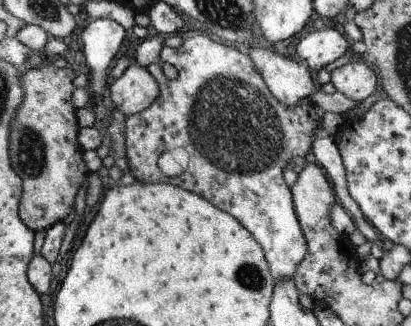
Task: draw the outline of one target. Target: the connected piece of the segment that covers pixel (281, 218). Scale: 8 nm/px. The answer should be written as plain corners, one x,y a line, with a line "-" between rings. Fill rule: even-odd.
196,35
190,37
183,41
177,48
164,47
160,50
161,62
167,62
171,64
173,68
176,68
177,75
175,78
169,80
163,75
161,67
158,63
150,64
146,69
147,72
155,79
156,85
158,86
159,92
158,97
153,100
153,102
141,112
137,114
125,117
125,158
120,164
125,164
129,168
129,172
133,176
135,181
142,183
167,183
168,185
173,185
179,187
180,189
186,190
187,192
199,195
204,198
209,204
212,204
215,208
230,214
247,232
251,235
251,238
260,246
262,250
264,259
266,260
267,266
270,270
272,285
281,278
287,277
291,279
293,276
293,271
295,270
295,265
299,264
299,261
303,258
306,253
306,244
304,241
304,236
302,235
297,217
295,216
294,206
292,203
292,194
285,185
283,181
283,175
281,172
284,168
288,168
296,161
303,160
305,158
310,158
310,148
311,143
314,141
313,130
317,128
317,124
321,123
321,118
315,115
314,106
310,103
310,100
305,98
301,99
294,107
285,106
282,102
279,102
267,88
267,85
263,82
261,75
255,70
252,65
251,59
231,48
231,46
225,46
221,42
215,42
205,35
-
177,148
183,148
185,154
187,154
187,168
175,176
175,178
165,178
159,168
157,168
155,157
160,152
167,152
167,150
177,150

